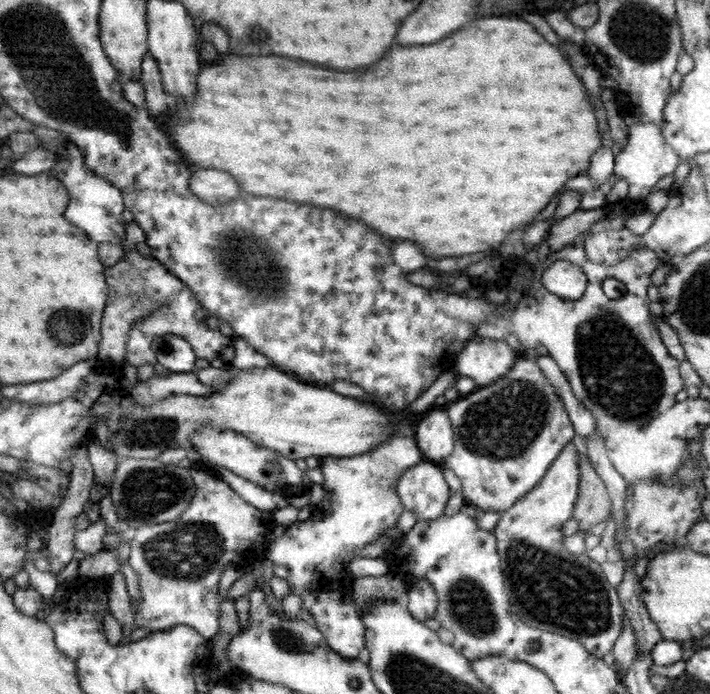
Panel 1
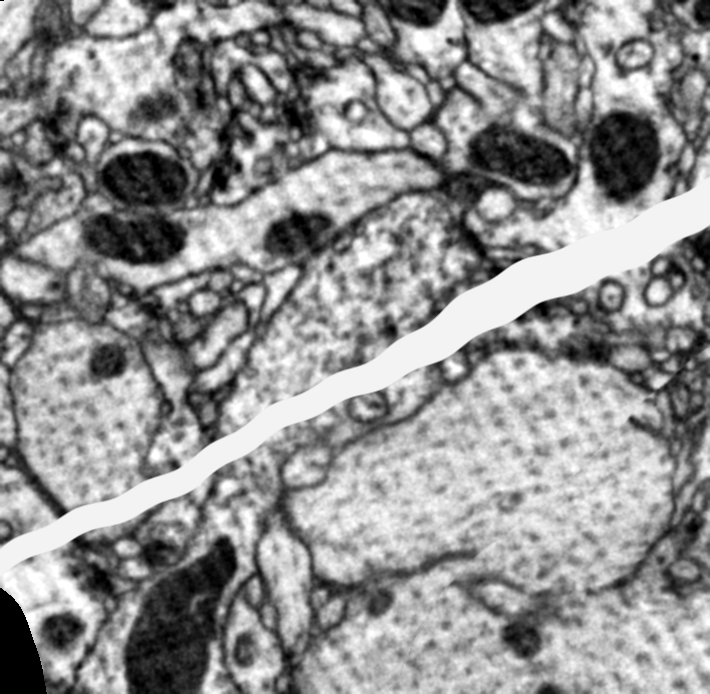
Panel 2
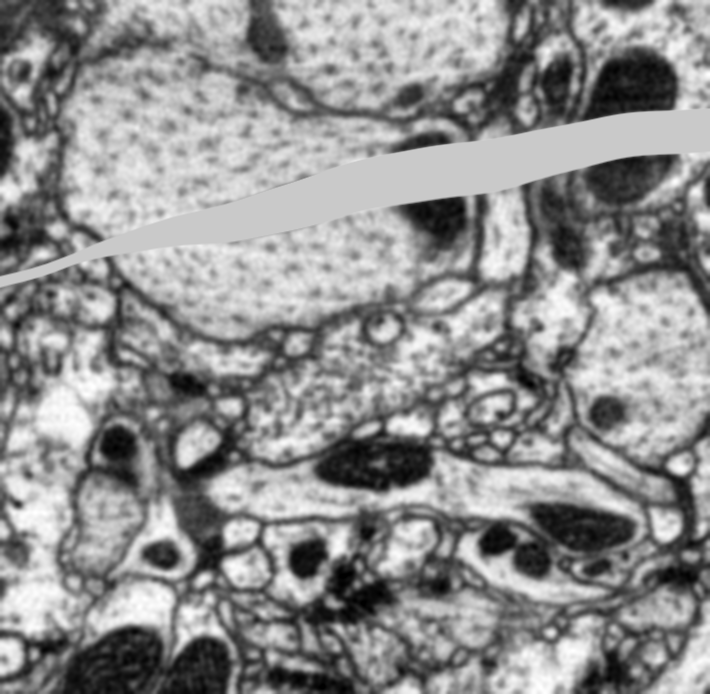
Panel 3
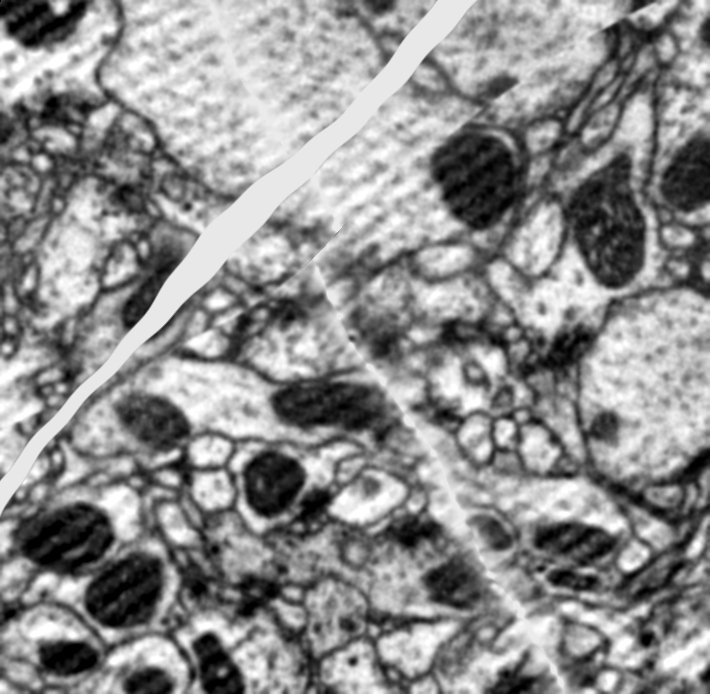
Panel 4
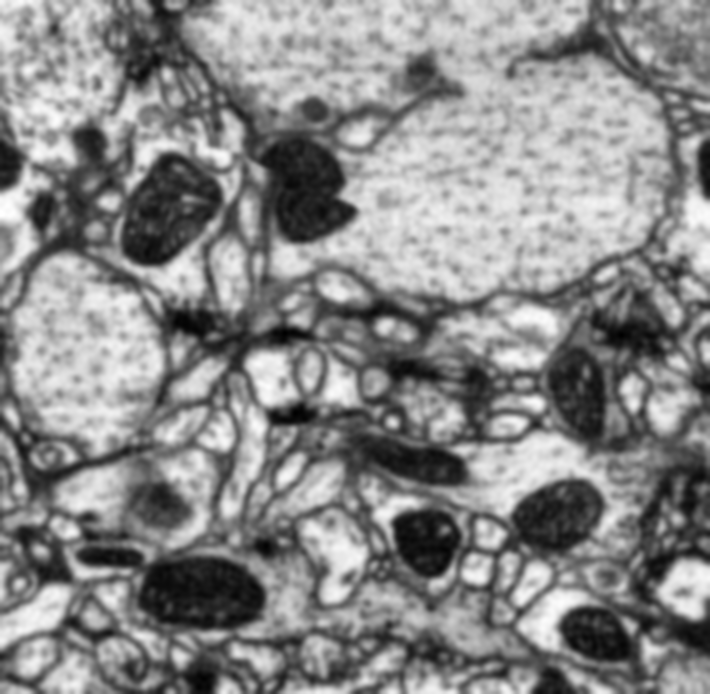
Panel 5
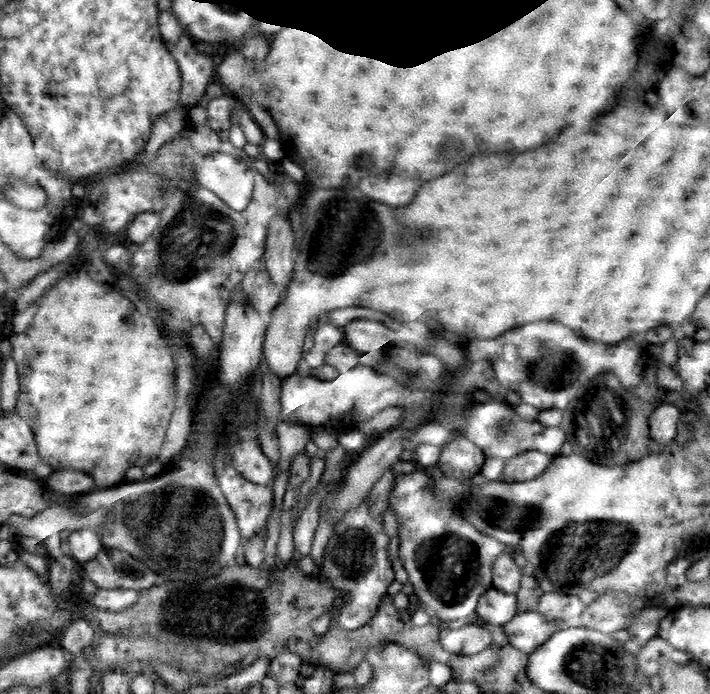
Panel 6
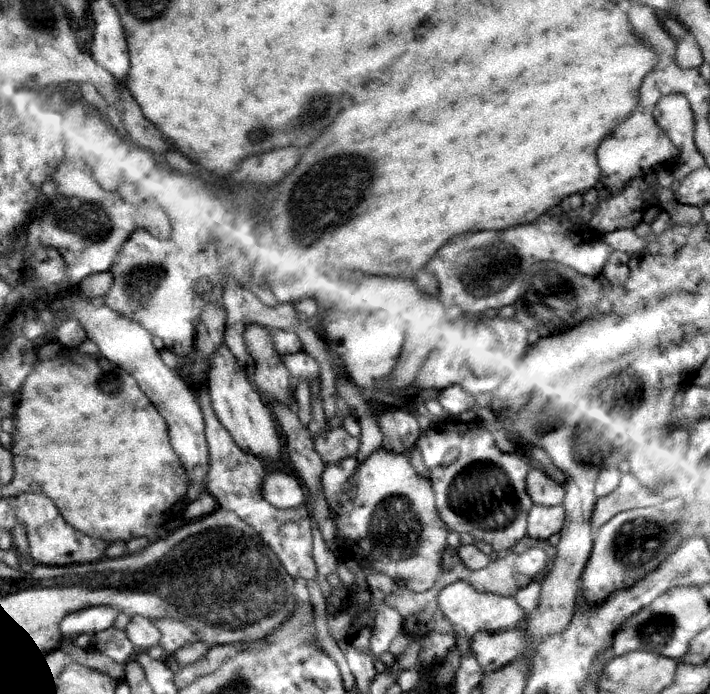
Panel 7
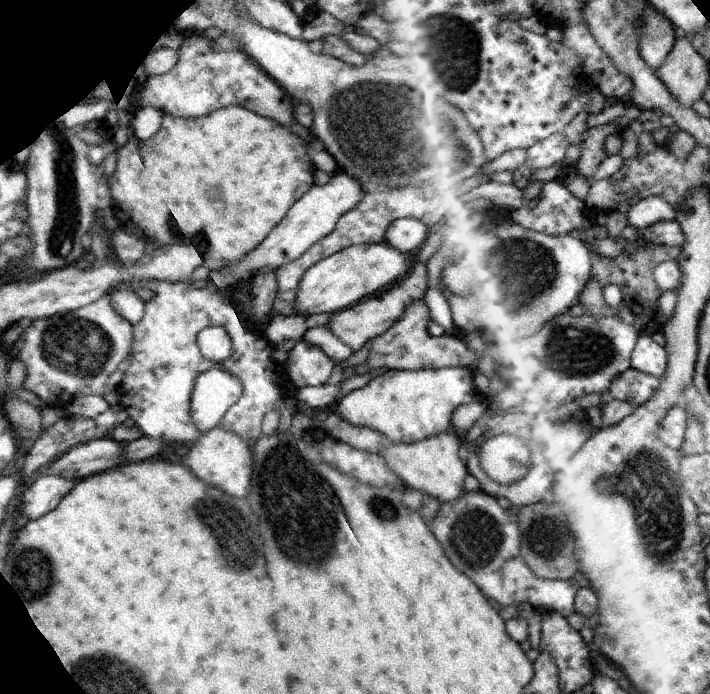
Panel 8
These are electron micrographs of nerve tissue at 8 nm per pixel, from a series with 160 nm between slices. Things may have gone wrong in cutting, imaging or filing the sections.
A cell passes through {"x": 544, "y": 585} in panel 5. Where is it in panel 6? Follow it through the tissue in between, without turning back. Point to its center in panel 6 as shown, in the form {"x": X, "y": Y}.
{"x": 552, "y": 607}

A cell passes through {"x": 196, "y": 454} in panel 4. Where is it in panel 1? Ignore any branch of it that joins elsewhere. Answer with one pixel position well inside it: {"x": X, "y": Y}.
{"x": 434, "y": 433}

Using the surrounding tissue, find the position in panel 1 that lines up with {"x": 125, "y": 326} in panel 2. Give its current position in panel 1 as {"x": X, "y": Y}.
{"x": 95, "y": 360}

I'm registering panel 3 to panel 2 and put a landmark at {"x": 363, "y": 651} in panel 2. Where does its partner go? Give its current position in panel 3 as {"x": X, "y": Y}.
{"x": 451, "y": 46}

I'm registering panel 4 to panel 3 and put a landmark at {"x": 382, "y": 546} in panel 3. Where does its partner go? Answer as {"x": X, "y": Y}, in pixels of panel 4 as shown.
{"x": 355, "y": 496}

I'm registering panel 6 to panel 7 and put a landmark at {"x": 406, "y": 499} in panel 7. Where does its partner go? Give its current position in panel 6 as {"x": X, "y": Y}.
{"x": 375, "y": 534}

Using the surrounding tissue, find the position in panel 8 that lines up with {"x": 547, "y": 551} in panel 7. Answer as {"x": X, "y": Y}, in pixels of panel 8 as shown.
{"x": 661, "y": 334}

